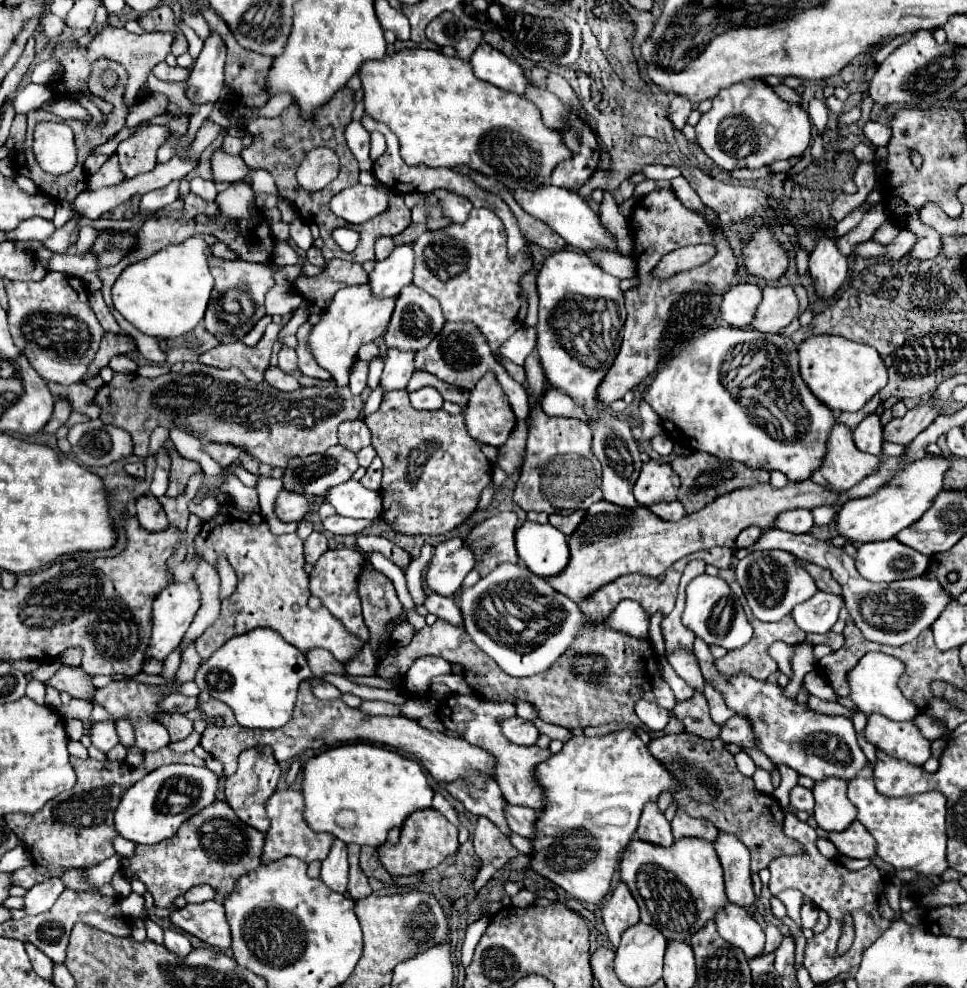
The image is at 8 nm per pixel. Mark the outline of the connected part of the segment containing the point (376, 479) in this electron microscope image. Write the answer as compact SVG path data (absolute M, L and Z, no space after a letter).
M375 457L373 463L367 467L367 473L360 480L361 485L374 491L380 490L381 487L381 459Z

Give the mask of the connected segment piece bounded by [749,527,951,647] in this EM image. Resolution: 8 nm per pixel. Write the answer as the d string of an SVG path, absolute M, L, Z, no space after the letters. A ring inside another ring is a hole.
M769 527L761 533L761 537L749 547L749 551L763 551L763 549L781 549L789 551L791 555L797 555L799 559L807 559L811 563L817 563L825 569L829 569L835 577L835 581L843 587L845 607L853 619L853 623L861 629L863 637L867 641L875 641L881 645L905 645L917 639L917 635L933 625L933 621L943 613L943 609L951 603L951 595L935 583L935 579L927 577L915 577L915 579L903 579L895 583L871 583L865 581L857 567L853 557L843 553L843 549L833 547L825 541L819 541L811 537L809 533L803 535L791 535L789 531L779 531L777 527Z

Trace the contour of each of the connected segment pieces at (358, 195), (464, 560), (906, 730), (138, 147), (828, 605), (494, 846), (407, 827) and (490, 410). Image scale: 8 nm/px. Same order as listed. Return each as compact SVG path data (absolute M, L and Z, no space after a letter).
M355 185L339 191L329 205L337 217L345 219L351 225L357 225L373 219L387 209L387 193L381 193L377 187Z
M459 537L443 541L435 547L435 555L427 567L425 583L437 595L451 597L459 591L465 575L473 569L473 565L473 553L463 547Z
M877 713L869 715L865 739L879 751L911 765L923 765L931 757L931 741L927 741L911 721L899 723Z
M139 123L135 127L135 133L121 141L117 147L119 165L125 177L135 177L141 173L147 173L155 167L155 153L167 139L169 129L163 125L151 125L151 123Z
M819 591L811 599L799 603L791 615L805 633L825 633L839 619L841 607L843 607L841 595Z
M479 817L477 821L477 829L473 835L473 847L475 847L477 857L483 861L481 871L473 884L476 892L479 887L483 887L491 879L491 875L497 869L501 869L515 855L519 855L519 851L511 845L509 837L503 835L499 827L495 827L495 823L483 817Z
M421 809L421 811L411 813L405 819L405 823L401 827L399 843L397 845L389 845L389 843L381 845L379 855L381 855L385 869L391 875L413 875L413 873L421 873L421 871L437 867L447 855L453 855L457 847L459 847L457 827L453 823L449 823L439 811Z
M489 371L471 391L465 411L465 425L469 435L479 443L501 447L515 427L515 413L503 393L495 373Z

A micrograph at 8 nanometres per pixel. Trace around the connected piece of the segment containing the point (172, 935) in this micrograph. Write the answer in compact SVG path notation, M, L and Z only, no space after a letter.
M165 931L165 947L179 955L179 957L187 957L191 951L193 951L193 945L189 943L189 939L185 935L179 935L177 931Z

